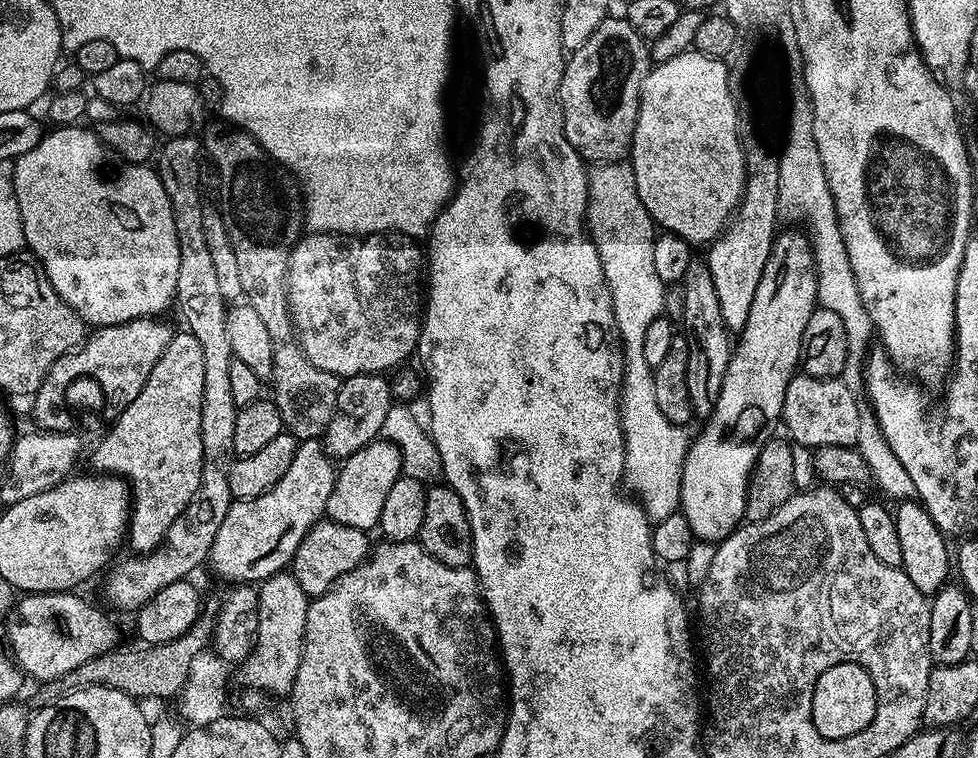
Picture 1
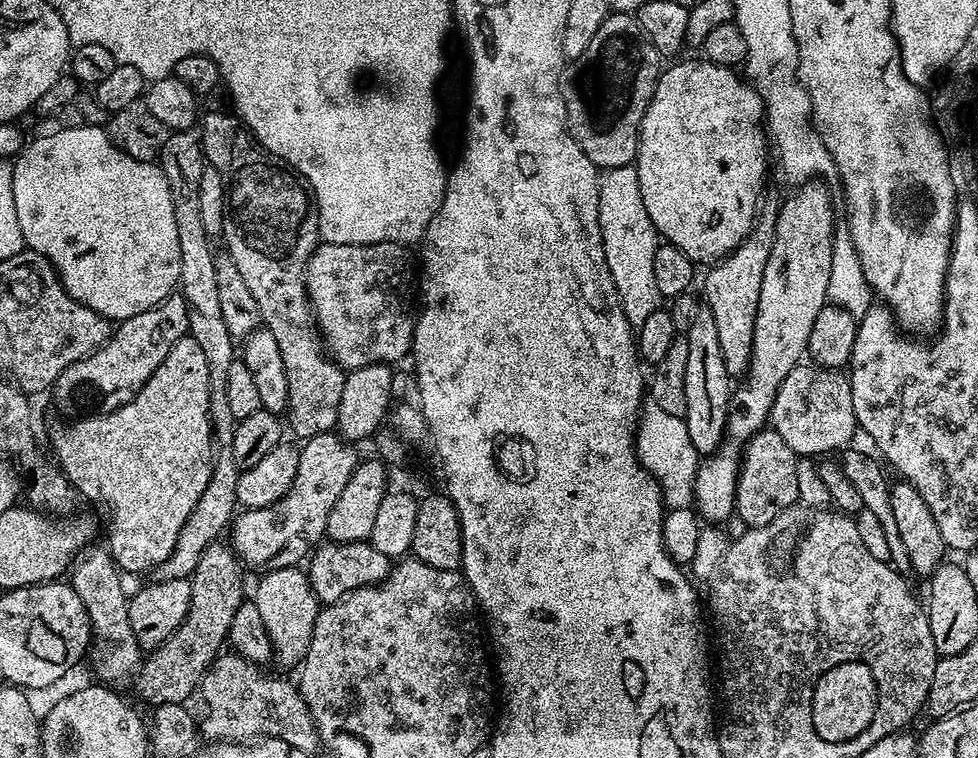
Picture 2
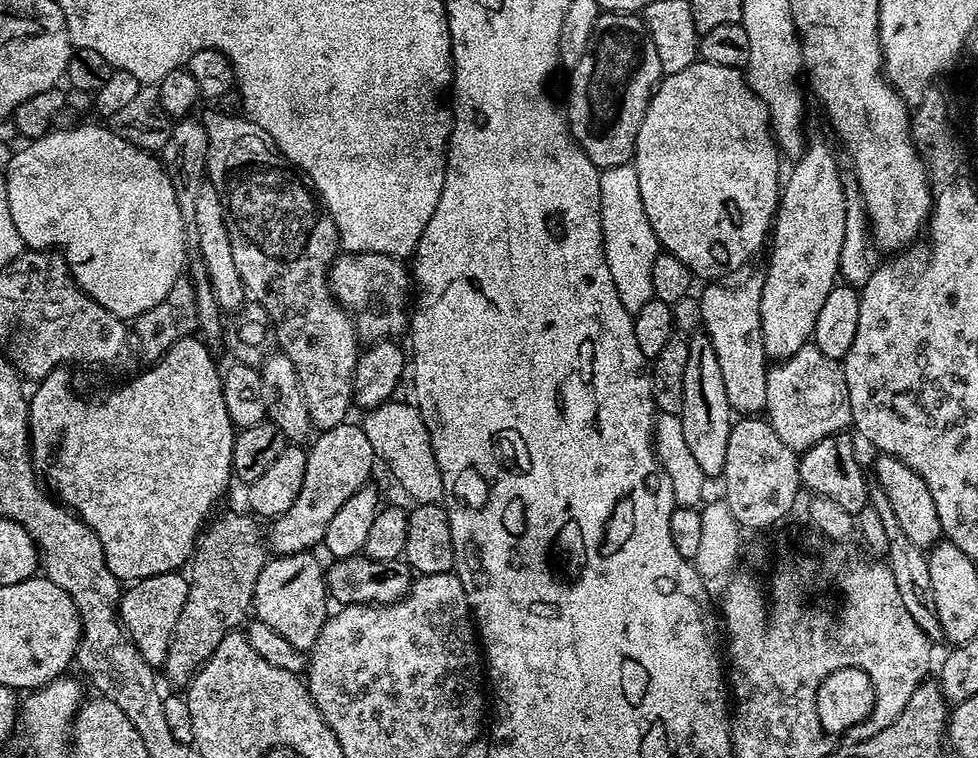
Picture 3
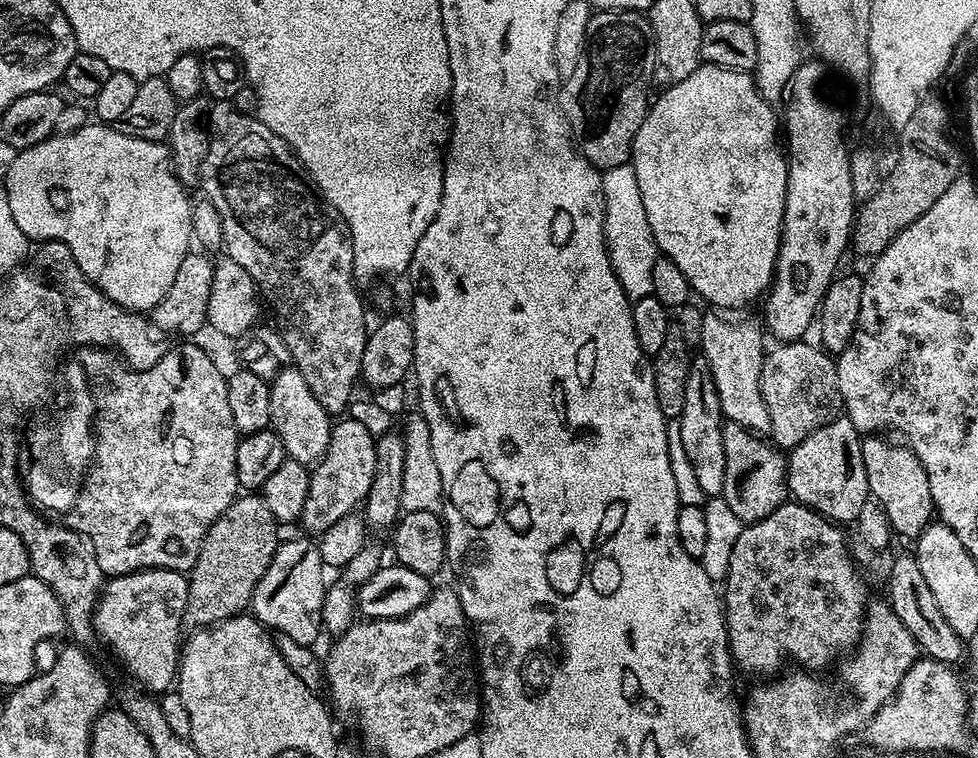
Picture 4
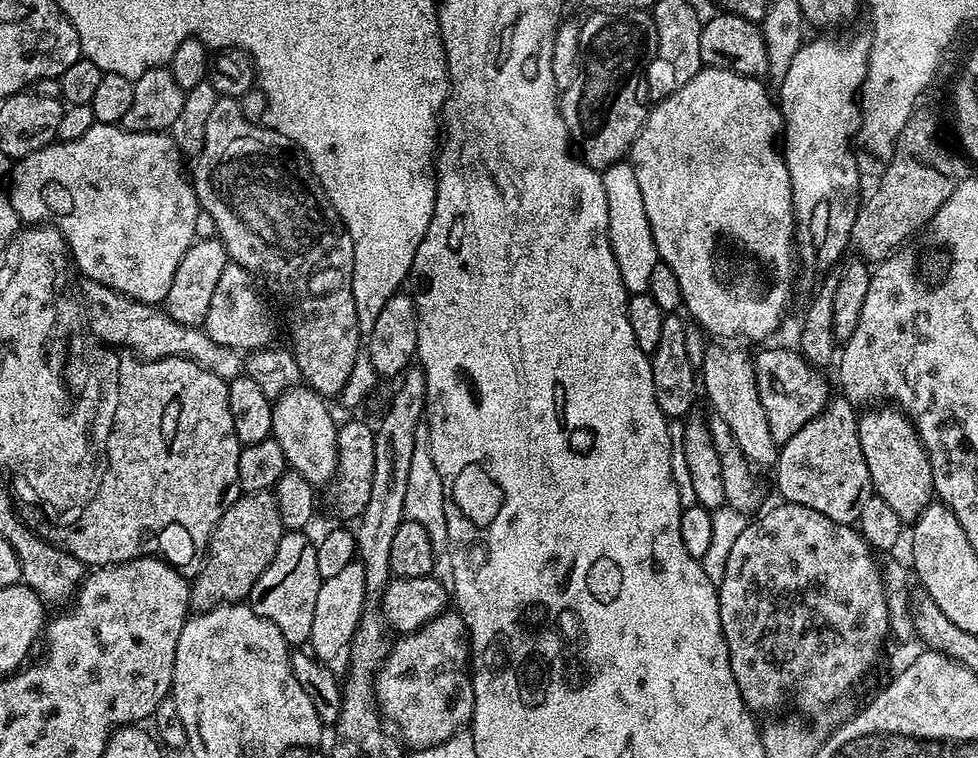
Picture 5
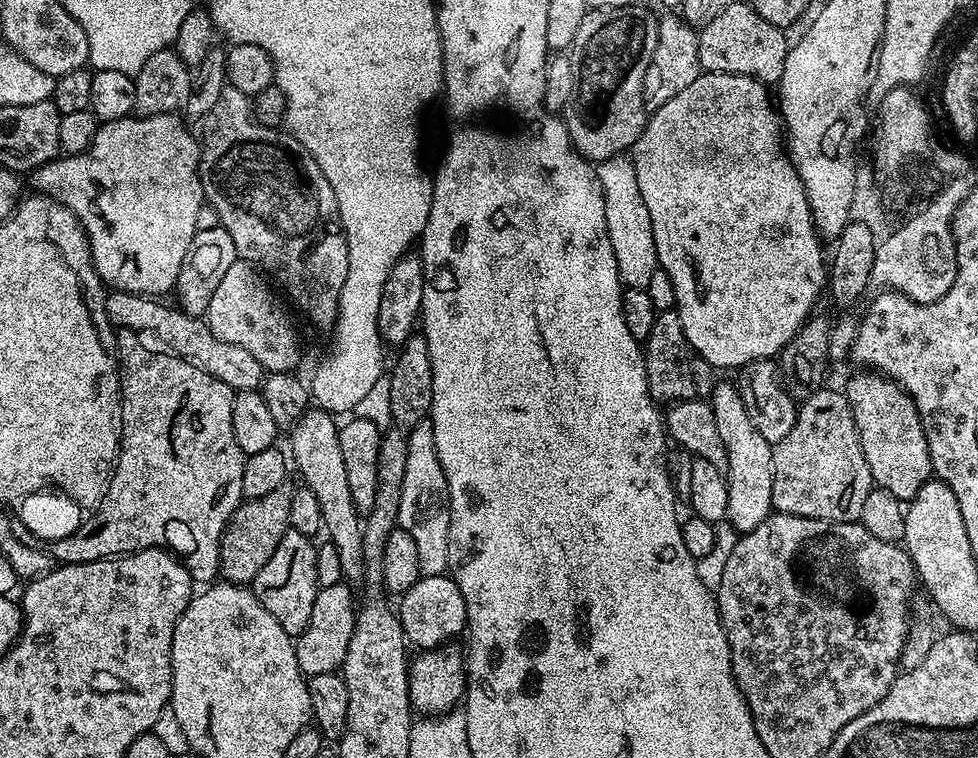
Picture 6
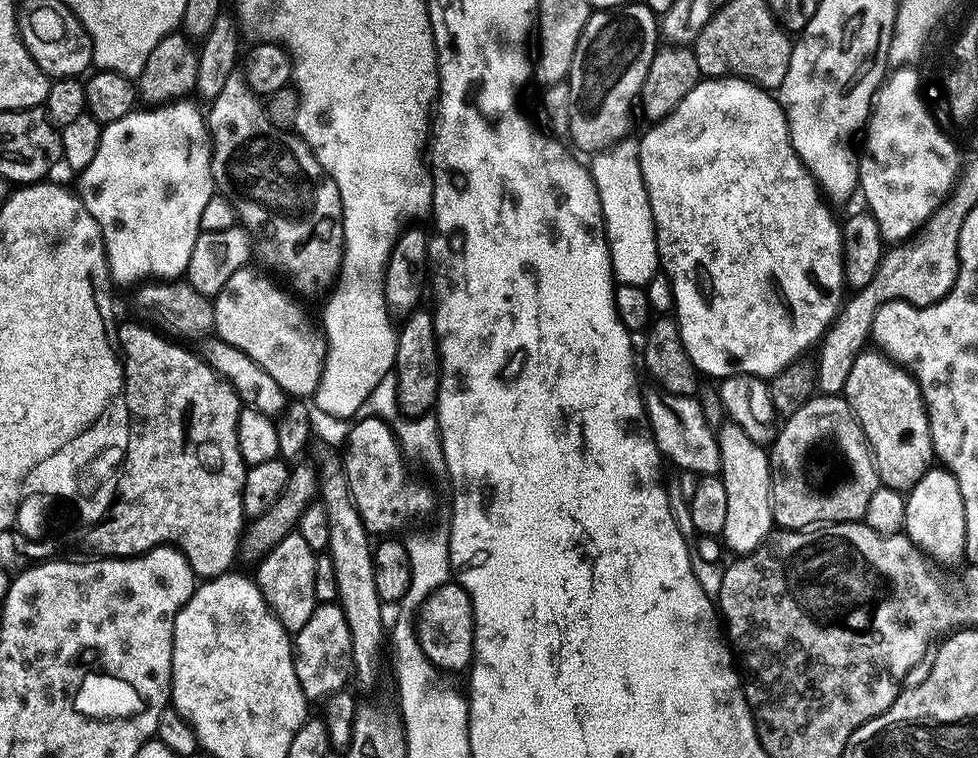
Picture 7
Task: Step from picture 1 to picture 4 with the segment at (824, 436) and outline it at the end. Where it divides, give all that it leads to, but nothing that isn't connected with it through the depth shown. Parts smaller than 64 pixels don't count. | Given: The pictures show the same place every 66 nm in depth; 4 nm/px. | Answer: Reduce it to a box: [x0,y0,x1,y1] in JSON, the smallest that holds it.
[762,339,842,450]

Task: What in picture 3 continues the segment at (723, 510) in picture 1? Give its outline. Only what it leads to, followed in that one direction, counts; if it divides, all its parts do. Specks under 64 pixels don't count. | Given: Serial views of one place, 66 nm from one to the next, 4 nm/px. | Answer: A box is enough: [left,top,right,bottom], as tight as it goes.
[762,140,850,361]

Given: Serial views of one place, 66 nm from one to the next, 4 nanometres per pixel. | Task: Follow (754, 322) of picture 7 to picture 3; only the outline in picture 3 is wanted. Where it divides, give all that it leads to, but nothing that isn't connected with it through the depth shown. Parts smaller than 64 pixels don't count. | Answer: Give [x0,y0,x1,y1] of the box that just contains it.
[634,60,782,282]

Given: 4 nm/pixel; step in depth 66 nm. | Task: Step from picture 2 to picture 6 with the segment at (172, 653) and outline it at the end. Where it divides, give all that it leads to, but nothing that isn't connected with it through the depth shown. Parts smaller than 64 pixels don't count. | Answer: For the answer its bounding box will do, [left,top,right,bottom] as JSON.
[220,488,291,586]

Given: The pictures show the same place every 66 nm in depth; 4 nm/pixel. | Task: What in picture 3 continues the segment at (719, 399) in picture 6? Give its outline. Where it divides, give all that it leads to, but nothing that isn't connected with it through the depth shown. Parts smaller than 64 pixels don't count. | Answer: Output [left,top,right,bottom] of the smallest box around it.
[699,275,770,414]

